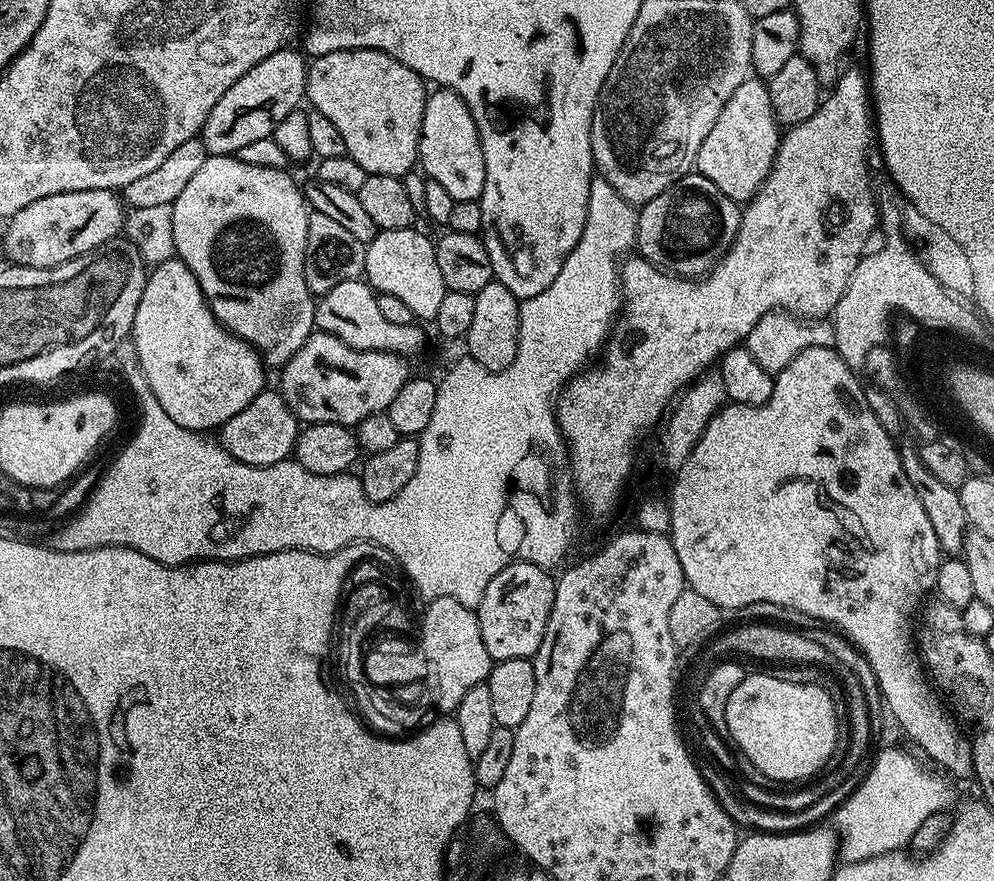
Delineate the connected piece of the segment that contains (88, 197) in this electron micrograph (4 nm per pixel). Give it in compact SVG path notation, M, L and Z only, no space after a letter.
M110 188L94 190L74 190L62 194L50 194L46 198L38 198L38 202L30 202L30 206L22 206L7 221L8 229L4 232L4 252L13 265L22 268L53 268L62 262L70 262L108 240L117 239L126 224L126 205L119 195Z

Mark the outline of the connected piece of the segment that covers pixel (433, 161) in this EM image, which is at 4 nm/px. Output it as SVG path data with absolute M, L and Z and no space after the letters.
M442 87L435 91L429 95L422 114L419 167L427 179L439 182L450 193L450 198L479 200L486 186L486 162L482 158L478 126L458 94Z

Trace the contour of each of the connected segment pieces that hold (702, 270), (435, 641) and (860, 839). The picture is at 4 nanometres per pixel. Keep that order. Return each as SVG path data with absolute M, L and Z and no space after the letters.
M689 174L639 209L634 248L645 260L673 276L706 276L736 241L741 215L737 201L726 198L710 178Z
M445 596L431 597L427 604L428 609L418 620L422 650L426 654L427 685L431 687L434 702L440 704L445 714L452 714L466 690L487 681L494 661L486 650L486 642L482 642L482 630L473 609Z
M900 748L878 753L868 777L849 791L847 800L834 813L839 859L853 864L911 845L914 830L918 830L930 814L945 811L952 800L945 777L939 771L931 771L927 772L910 753Z

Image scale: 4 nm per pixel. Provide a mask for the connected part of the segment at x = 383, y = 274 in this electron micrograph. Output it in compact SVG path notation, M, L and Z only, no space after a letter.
M419 227L403 228L402 230L380 230L364 250L364 276L373 289L379 294L390 294L399 298L410 306L413 317L417 321L435 321L438 314L438 305L442 303L445 294L442 273L438 270L438 258L436 257L436 246L433 237L423 236Z

